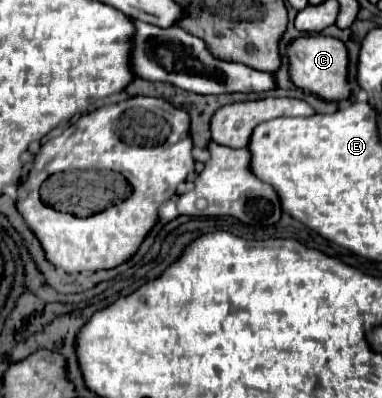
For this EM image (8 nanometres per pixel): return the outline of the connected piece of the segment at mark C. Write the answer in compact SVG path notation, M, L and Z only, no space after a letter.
M307 35L299 37L289 45L289 61L291 61L291 81L325 101L347 101L353 93L353 87L347 79L349 55L343 41L325 35Z

